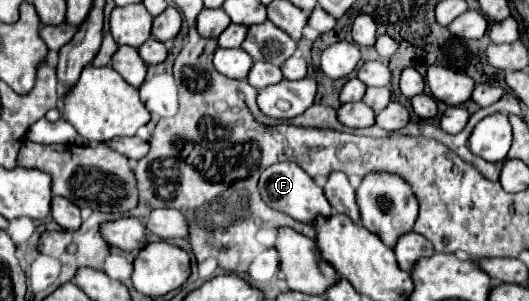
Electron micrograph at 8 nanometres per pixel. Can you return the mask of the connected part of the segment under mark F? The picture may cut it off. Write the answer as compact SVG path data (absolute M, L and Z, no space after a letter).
M276 163L276 165L268 167L268 169L262 173L262 177L260 177L258 189L260 189L262 199L264 199L270 207L274 207L274 209L278 209L278 211L290 215L292 219L296 219L296 221L300 221L300 223L314 225L316 217L330 217L330 215L332 215L332 209L330 209L330 203L328 203L326 197L324 197L324 191L322 191L322 189L314 183L314 179L312 179L306 171L302 171L296 163Z

